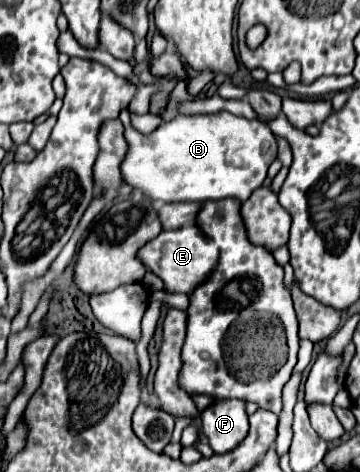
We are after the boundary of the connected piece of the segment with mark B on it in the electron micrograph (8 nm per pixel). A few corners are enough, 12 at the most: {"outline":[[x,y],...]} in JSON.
{"outline":[[226,110],[132,128],[122,180],[152,202],[248,196],[276,158]]}

